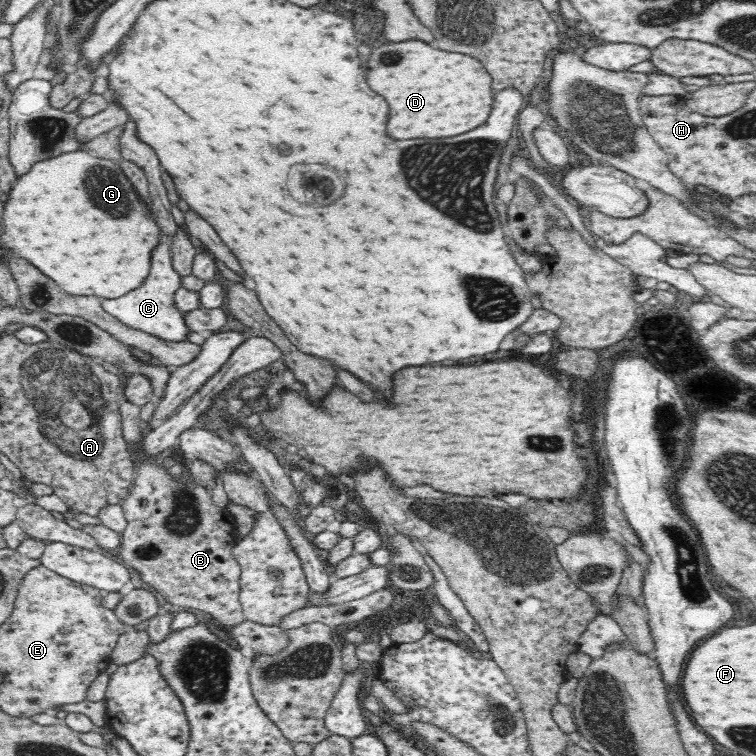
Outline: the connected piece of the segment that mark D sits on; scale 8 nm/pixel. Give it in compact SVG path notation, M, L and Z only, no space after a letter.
M419 40L387 43L374 50L366 76L370 88L388 100L388 136L394 140L458 136L486 122L492 110L492 78L478 60L434 50Z

